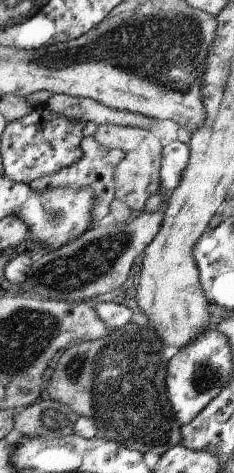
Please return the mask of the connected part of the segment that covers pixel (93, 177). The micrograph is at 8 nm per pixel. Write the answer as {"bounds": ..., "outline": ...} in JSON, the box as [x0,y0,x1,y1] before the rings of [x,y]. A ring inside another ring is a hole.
{"bounds":[29,136,125,225],"outline":[[[93,136],[83,138],[80,148],[82,156],[72,166],[64,167],[51,175],[38,177],[29,184],[31,189],[34,189],[36,192],[45,191],[47,188],[54,188],[55,186],[70,188],[90,187],[95,192],[96,200],[94,201],[92,220],[94,225],[97,225],[97,222],[101,221],[109,213],[109,203],[115,199],[114,169],[125,157],[125,152],[119,148],[113,148],[111,145],[104,148],[96,142]]]}

